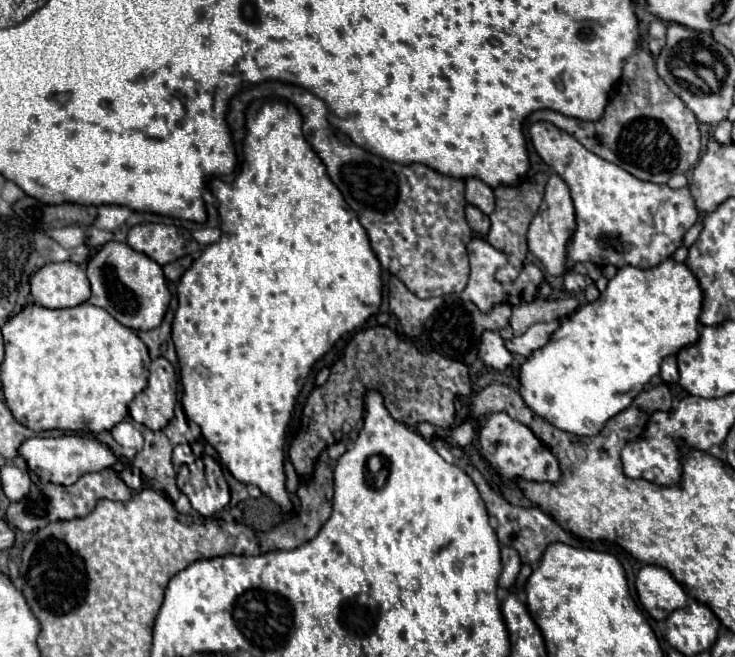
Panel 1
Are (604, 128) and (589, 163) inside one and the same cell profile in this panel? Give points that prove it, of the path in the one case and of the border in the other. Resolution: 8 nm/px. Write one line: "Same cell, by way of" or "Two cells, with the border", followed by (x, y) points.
Two cells, with the border (548, 122), (576, 138), (584, 148), (593, 152), (596, 156), (617, 164), (626, 172), (632, 174), (632, 176), (642, 180)

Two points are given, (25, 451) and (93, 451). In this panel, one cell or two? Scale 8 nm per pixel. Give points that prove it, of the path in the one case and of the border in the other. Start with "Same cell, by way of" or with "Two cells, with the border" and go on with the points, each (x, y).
Same cell, by way of (72, 462)

